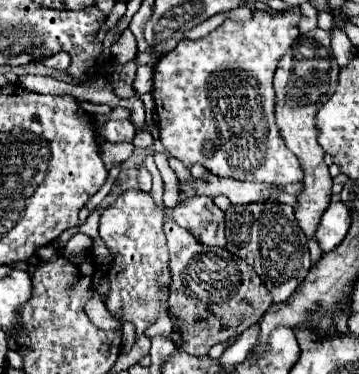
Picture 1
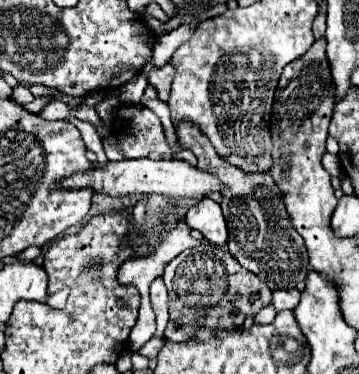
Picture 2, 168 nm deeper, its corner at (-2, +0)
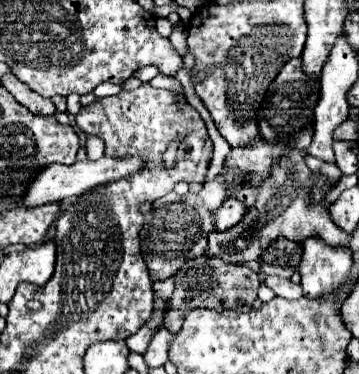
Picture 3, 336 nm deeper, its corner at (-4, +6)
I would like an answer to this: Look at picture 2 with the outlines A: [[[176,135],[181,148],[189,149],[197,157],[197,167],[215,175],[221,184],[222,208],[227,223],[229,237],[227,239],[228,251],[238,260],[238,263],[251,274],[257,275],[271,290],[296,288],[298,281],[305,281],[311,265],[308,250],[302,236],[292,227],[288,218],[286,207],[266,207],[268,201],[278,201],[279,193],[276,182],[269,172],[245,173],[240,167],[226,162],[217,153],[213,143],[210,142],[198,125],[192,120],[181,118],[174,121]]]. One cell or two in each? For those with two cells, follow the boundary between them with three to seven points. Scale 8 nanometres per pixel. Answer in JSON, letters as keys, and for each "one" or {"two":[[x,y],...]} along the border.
{"A":"one"}

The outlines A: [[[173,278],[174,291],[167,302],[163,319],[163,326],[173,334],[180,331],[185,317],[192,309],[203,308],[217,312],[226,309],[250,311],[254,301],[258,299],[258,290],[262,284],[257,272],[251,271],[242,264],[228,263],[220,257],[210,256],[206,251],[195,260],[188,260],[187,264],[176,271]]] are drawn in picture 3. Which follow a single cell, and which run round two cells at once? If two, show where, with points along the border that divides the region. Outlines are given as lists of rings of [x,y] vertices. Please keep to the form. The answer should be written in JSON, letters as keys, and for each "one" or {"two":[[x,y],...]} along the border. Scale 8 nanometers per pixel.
{"A":"one"}

